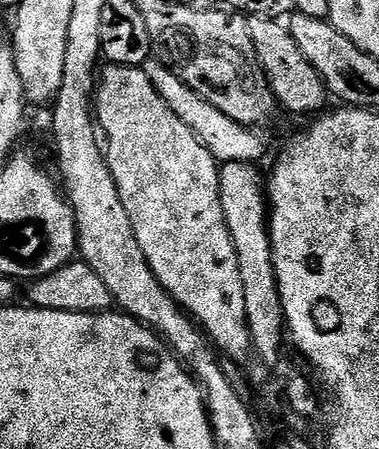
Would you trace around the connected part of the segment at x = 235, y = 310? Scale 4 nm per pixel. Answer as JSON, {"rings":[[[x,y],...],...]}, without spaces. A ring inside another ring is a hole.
{"rings":[[[117,63],[105,66],[98,75],[94,114],[99,130],[106,136],[106,158],[114,185],[118,185],[118,197],[122,197],[126,217],[134,225],[134,237],[138,237],[138,245],[154,277],[158,277],[168,296],[196,320],[223,358],[247,364],[254,352],[246,321],[242,273],[238,273],[238,253],[234,241],[230,241],[230,229],[226,229],[226,217],[222,213],[220,165],[171,111],[170,105],[158,97],[158,89],[150,85],[150,77],[146,77],[143,67],[123,67]]]}

